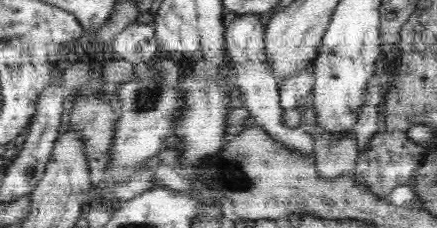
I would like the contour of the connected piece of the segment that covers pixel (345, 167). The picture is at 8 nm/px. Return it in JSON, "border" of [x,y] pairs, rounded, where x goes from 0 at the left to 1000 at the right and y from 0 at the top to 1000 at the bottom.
{"border":[[[723,548],[712,553],[707,588],[719,614],[721,724],[732,781],[762,789],[787,763],[810,763],[824,662],[815,649],[808,570],[787,579],[776,605],[760,605]]]}

